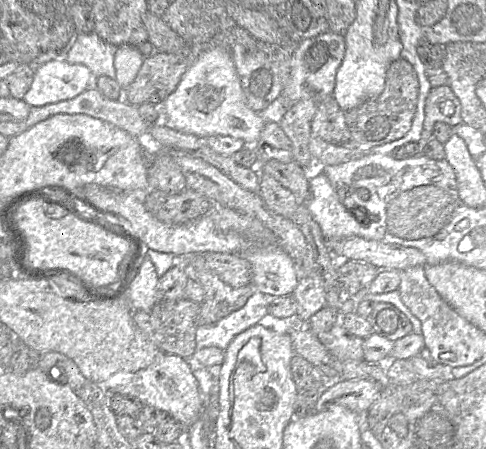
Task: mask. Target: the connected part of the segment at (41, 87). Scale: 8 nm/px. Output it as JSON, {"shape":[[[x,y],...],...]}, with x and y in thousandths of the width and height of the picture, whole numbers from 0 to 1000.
{"shape":[[[132,129],[101,136],[70,160],[66,189],[47,225],[80,238],[148,220],[191,187],[191,165],[169,143],[140,140]]]}

